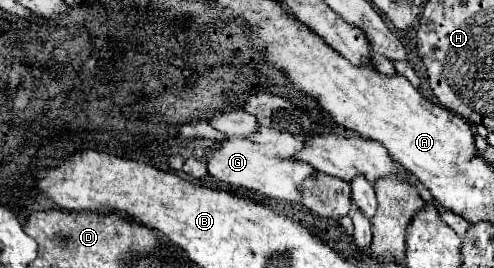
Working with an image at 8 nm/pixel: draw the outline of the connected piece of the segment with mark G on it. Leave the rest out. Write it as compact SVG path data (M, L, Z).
M259 127L257 135L229 137L227 141L219 141L219 149L209 157L209 173L227 185L259 191L271 199L301 205L303 181L317 173L317 169L313 169L309 163L295 159L297 151L301 151L301 145L305 143L291 133Z

